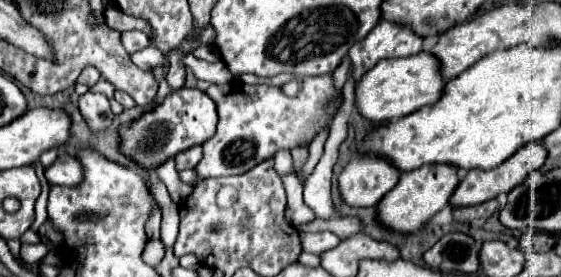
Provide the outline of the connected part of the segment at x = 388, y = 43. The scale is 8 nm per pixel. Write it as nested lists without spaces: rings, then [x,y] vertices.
[[[382,18],[362,42],[356,42],[350,48],[354,78],[360,80],[364,72],[384,58],[406,58],[418,54],[422,50],[422,40],[424,38],[410,28]]]

